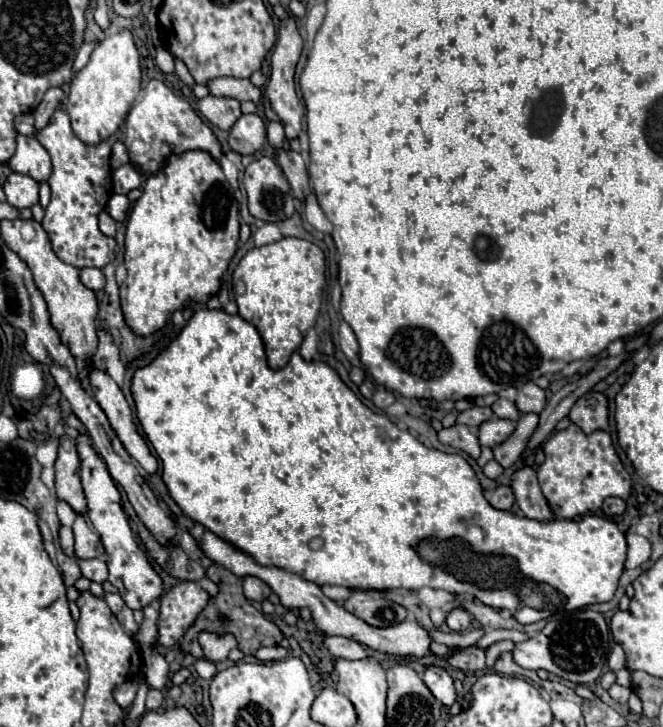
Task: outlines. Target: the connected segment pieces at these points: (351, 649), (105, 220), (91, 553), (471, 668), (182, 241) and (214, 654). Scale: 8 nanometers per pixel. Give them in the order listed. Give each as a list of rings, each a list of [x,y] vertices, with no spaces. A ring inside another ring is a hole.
[[[324,636],[324,646],[334,658],[346,658],[346,660],[360,660],[366,654],[360,642],[344,636]]]
[[[102,212],[102,214],[98,216],[98,220],[100,220],[100,230],[102,230],[102,234],[106,234],[106,236],[116,236],[116,222],[114,222],[114,218],[112,218],[108,212]]]
[[[76,516],[74,522],[74,538],[76,538],[76,548],[74,554],[78,560],[86,558],[98,558],[104,554],[104,548],[100,544],[100,536],[88,526],[84,516]]]
[[[474,646],[460,650],[458,654],[446,656],[448,664],[466,672],[466,674],[474,674],[474,672],[482,672],[486,670],[486,662],[484,662],[484,650],[478,650]]]
[[[184,152],[184,156],[172,156],[164,168],[164,176],[146,178],[146,186],[138,202],[134,204],[128,228],[126,228],[126,254],[124,266],[128,278],[120,286],[122,314],[130,330],[138,336],[150,336],[160,330],[176,310],[184,308],[184,300],[194,304],[206,304],[210,296],[216,296],[220,278],[228,268],[238,242],[240,214],[238,204],[232,200],[232,188],[216,160],[208,152]]]
[[[200,632],[198,642],[204,650],[204,656],[212,662],[222,662],[228,658],[228,652],[236,648],[236,638],[232,634],[214,634],[214,632]]]

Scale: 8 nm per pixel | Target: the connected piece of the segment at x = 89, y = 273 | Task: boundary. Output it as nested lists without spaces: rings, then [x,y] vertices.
[[[82,268],[82,270],[80,270],[80,280],[82,280],[84,286],[88,286],[88,288],[94,290],[94,292],[102,290],[104,284],[106,284],[104,274],[102,274],[100,268]]]

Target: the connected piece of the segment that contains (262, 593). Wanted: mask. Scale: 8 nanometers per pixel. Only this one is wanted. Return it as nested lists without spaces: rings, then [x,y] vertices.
[[[246,576],[246,578],[244,578],[244,594],[248,596],[248,600],[258,600],[258,602],[262,602],[262,600],[266,600],[266,598],[272,594],[272,590],[270,590],[268,584],[264,584],[260,578],[256,578],[256,576]]]

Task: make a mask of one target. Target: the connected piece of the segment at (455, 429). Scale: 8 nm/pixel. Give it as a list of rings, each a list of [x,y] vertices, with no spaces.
[[[454,424],[450,428],[442,428],[438,432],[438,440],[442,444],[448,444],[456,450],[462,450],[466,454],[470,454],[472,458],[478,458],[480,456],[480,444],[478,444],[478,438],[476,434],[464,426],[464,424]]]

